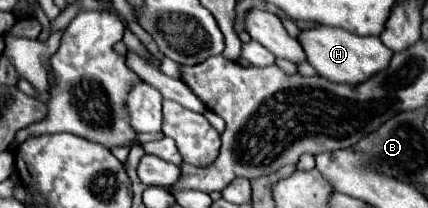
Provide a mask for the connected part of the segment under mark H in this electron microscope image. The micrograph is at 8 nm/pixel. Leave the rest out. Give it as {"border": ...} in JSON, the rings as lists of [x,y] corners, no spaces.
{"border":[[[315,26],[309,30],[301,30],[297,40],[307,56],[307,62],[315,68],[315,72],[331,82],[363,82],[371,78],[371,74],[383,70],[383,66],[387,66],[387,62],[393,56],[393,52],[387,50],[387,46],[383,46],[379,36],[363,38],[357,34],[347,34],[347,30],[339,30],[335,26]]]}

